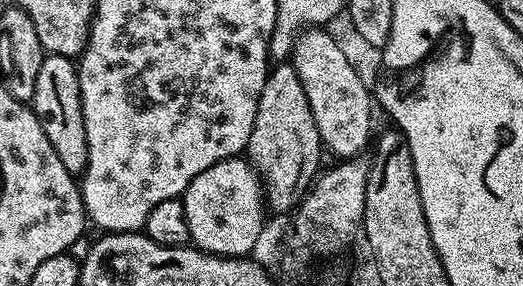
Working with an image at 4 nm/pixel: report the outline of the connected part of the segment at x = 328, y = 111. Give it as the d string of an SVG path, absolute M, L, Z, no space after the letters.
M323 27L308 28L300 32L295 45L295 54L289 57L290 64L295 66L301 85L305 87L305 99L309 99L309 111L313 111L313 119L317 123L319 137L323 140L326 152L336 153L336 158L346 159L358 157L363 148L372 140L371 137L371 105L373 109L373 93L367 90L365 82L359 78L353 62L347 58L347 53L327 34Z

